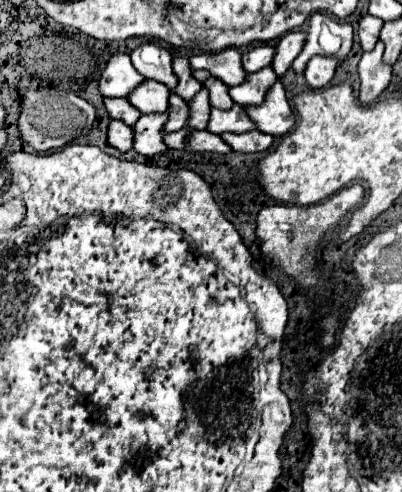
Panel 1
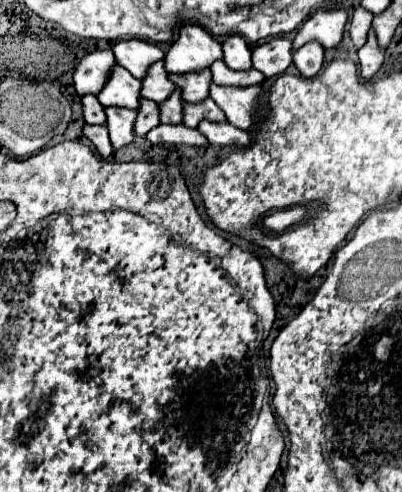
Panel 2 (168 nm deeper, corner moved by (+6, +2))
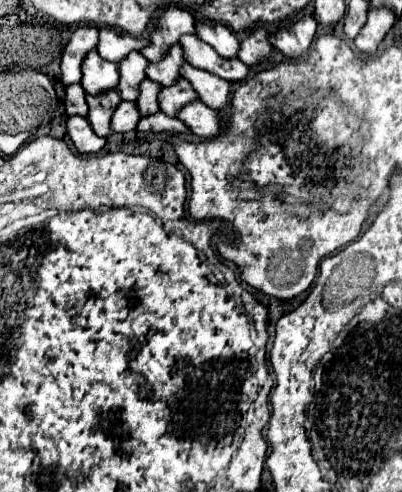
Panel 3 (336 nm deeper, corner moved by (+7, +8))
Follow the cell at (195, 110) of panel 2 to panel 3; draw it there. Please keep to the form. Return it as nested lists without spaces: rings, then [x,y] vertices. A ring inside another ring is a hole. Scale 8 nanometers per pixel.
[[[183,78],[175,86],[161,90],[161,112],[165,112],[167,116],[177,116],[177,112],[193,100],[199,100],[199,96],[193,86]]]

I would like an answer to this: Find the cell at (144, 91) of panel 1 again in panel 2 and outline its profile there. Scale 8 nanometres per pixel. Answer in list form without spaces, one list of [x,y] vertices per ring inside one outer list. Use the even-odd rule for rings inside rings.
[[[114,66],[114,70],[110,70],[106,86],[96,94],[96,98],[98,102],[102,102],[102,106],[138,108],[140,86],[140,80],[128,74],[128,70],[122,70],[122,66]]]

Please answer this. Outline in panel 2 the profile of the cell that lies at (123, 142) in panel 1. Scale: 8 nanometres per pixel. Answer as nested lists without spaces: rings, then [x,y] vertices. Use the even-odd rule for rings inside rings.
[[[84,124],[84,136],[96,146],[98,154],[102,158],[108,158],[112,154],[112,146],[110,146],[110,138],[108,138],[108,130],[106,126],[90,126],[90,124]]]

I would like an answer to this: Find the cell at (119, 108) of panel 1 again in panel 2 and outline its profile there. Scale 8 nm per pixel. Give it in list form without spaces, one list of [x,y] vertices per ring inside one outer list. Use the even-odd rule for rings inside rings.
[[[94,94],[82,96],[82,116],[86,124],[104,124],[106,122],[104,106],[98,102]]]

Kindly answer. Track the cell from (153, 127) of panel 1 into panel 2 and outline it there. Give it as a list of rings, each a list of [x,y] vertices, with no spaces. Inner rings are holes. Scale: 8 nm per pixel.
[[[118,106],[106,108],[106,128],[114,148],[122,148],[134,140],[134,130],[132,130],[134,120],[136,120],[136,110]]]

